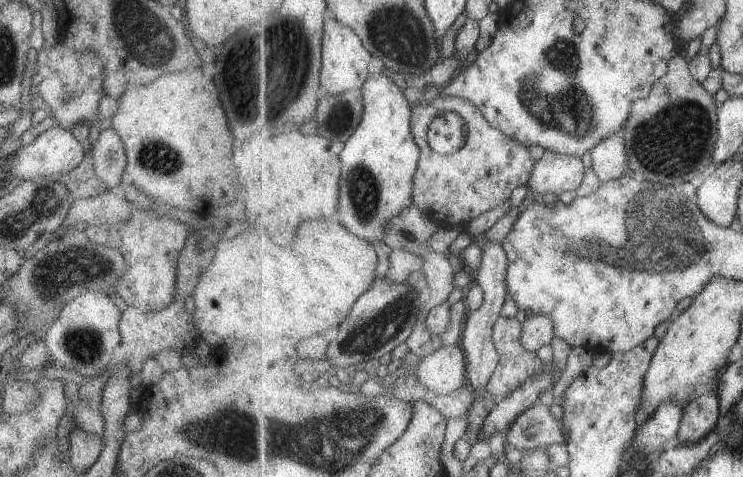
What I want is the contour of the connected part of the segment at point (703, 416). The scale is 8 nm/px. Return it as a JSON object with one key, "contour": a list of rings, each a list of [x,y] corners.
{"contour":[[[705,389],[687,407],[678,438],[682,441],[695,441],[708,435],[717,426],[721,414],[720,398],[717,392]]]}

